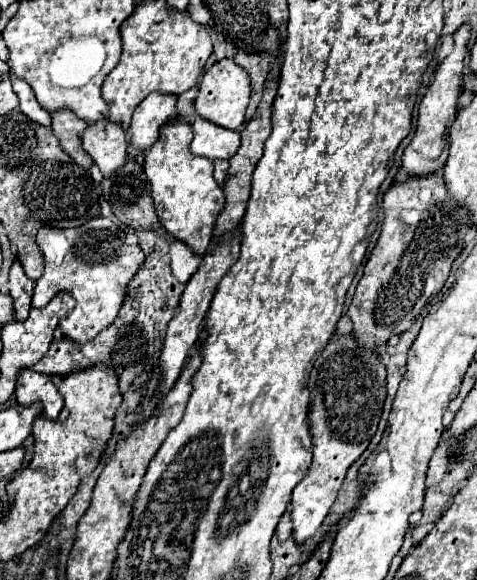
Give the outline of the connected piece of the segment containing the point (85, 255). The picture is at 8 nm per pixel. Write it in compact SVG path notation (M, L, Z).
M94 217L76 229L42 227L36 235L36 243L44 255L46 269L34 285L32 307L42 309L56 293L70 293L76 299L76 307L66 319L62 319L60 331L66 339L80 345L92 341L118 315L128 295L128 283L144 263L142 249L130 245L126 233L104 217Z

